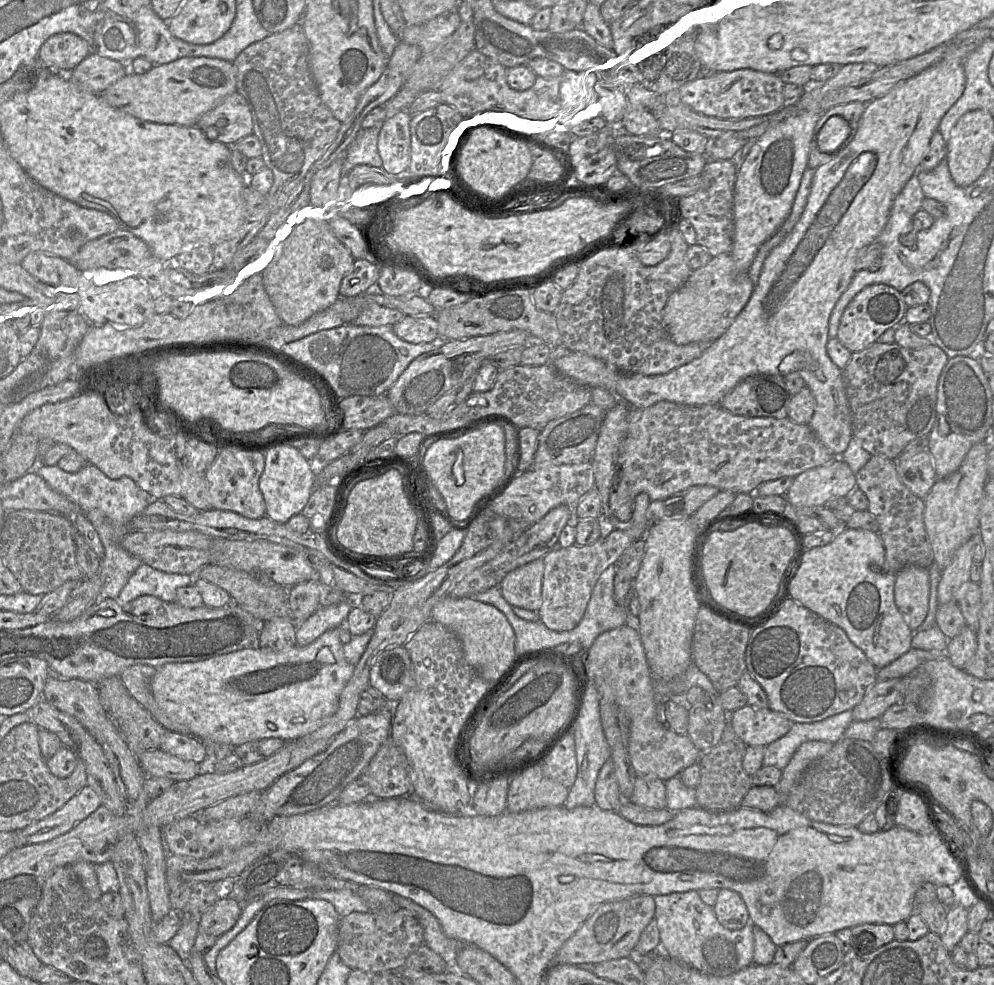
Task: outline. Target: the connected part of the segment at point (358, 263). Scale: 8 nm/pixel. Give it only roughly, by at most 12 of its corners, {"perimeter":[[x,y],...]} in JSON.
{"perimeter":[[356,259],[339,294],[350,297],[376,287],[379,265]]}

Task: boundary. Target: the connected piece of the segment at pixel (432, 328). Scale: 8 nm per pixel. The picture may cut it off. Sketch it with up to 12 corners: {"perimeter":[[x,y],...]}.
{"perimeter":[[405,315],[395,334],[413,344],[439,337],[432,316]]}

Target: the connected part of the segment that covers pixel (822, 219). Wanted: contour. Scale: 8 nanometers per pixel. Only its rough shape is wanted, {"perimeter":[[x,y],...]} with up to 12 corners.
{"perimeter":[[943,59],[866,104],[729,328],[666,374],[550,363],[630,408],[796,372],[852,439],[831,312],[965,89]]}

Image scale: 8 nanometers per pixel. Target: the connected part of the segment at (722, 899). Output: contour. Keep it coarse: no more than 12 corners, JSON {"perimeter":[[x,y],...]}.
{"perimeter":[[720,889],[713,908],[728,930],[750,923],[744,900]]}

